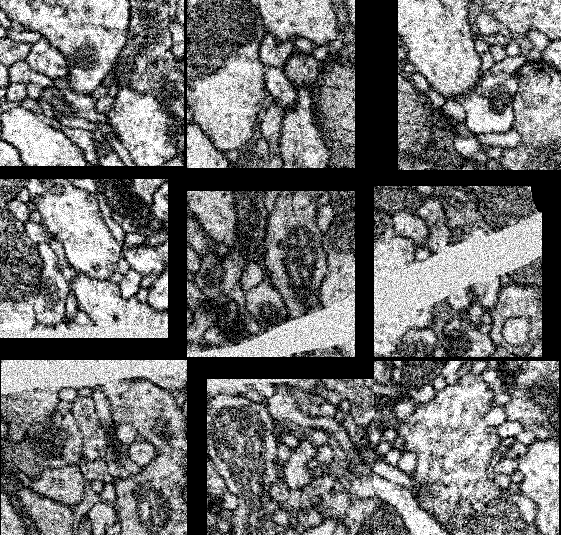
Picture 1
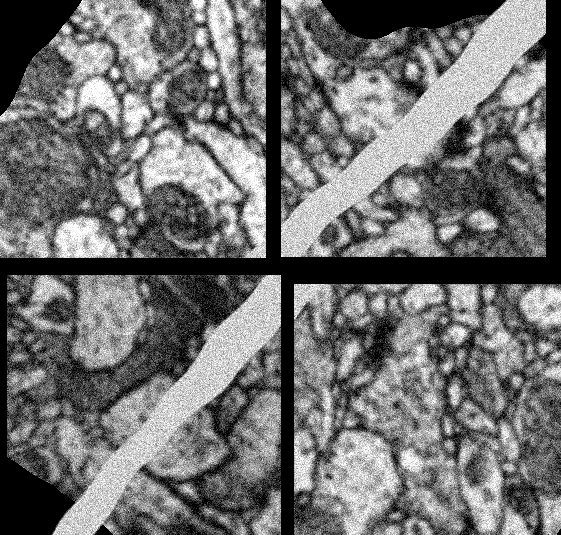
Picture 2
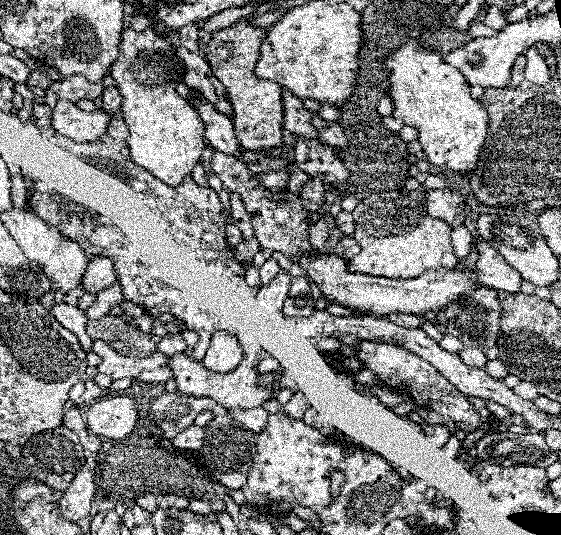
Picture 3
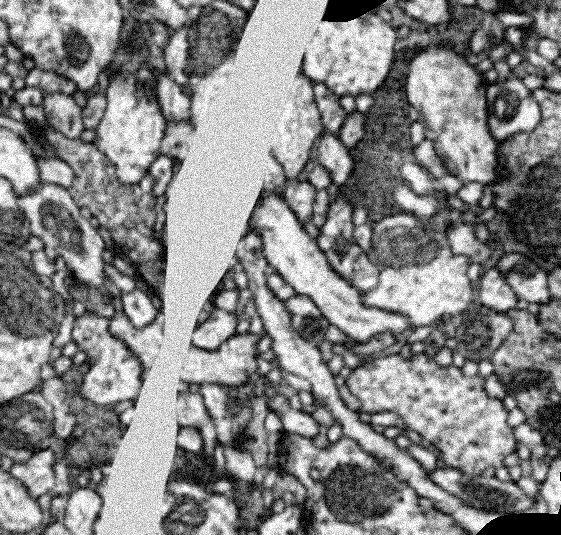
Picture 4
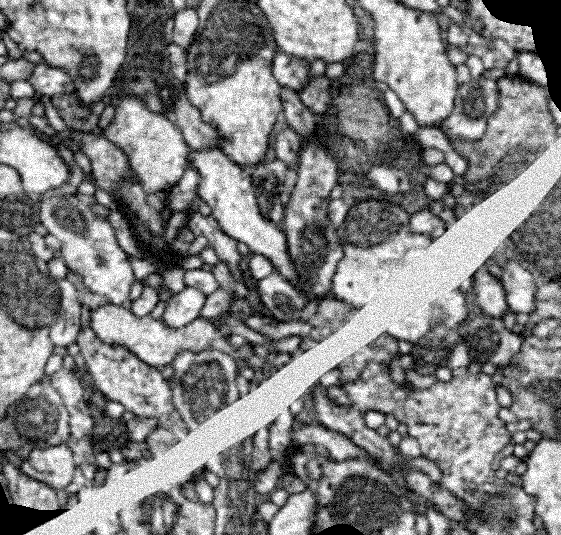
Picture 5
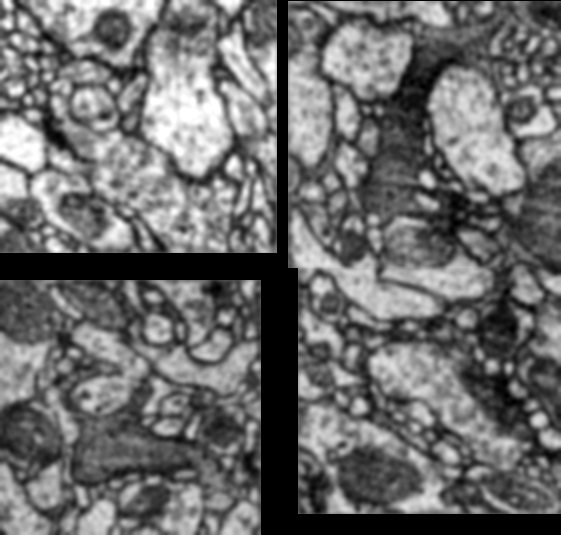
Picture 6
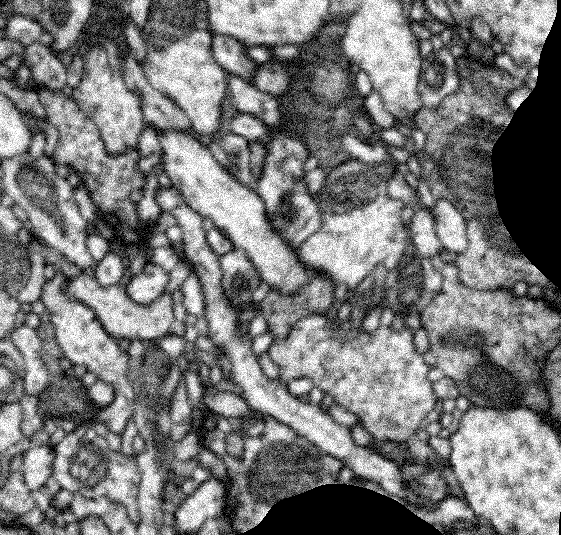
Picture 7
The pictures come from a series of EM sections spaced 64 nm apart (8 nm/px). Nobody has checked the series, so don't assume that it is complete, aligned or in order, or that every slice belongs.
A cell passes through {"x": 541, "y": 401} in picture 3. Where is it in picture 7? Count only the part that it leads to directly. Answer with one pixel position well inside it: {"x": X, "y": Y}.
{"x": 444, "y": 388}

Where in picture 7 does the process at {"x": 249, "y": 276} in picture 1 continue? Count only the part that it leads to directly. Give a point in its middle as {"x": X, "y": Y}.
{"x": 221, "y": 246}

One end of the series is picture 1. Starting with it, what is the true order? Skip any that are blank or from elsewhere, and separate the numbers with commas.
1, 5, 7, 4, 6, 2, 3

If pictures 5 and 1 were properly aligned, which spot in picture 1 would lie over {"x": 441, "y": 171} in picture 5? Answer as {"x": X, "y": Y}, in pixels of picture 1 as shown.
{"x": 470, "y": 159}

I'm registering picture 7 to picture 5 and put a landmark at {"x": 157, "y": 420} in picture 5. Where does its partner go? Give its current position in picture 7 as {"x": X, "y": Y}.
{"x": 109, "y": 392}

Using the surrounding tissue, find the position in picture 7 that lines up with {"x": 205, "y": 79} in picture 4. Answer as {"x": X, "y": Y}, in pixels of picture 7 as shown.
{"x": 167, "y": 48}

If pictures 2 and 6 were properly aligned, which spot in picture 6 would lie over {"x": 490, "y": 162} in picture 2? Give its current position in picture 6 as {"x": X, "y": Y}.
{"x": 205, "y": 465}

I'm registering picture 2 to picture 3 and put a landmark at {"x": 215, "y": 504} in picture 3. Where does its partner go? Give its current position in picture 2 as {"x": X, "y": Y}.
{"x": 505, "y": 157}

